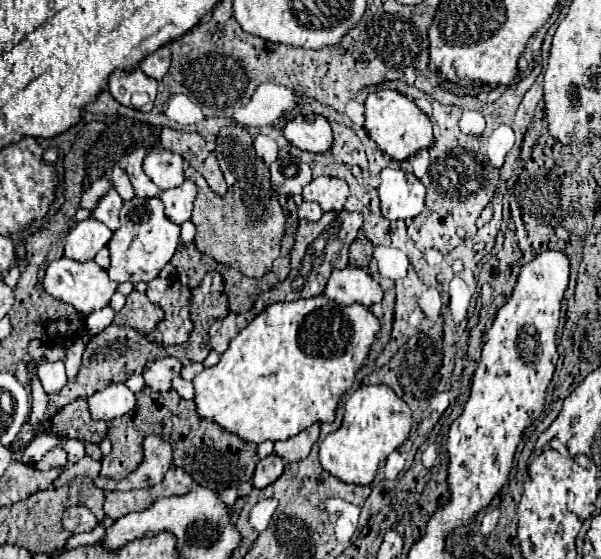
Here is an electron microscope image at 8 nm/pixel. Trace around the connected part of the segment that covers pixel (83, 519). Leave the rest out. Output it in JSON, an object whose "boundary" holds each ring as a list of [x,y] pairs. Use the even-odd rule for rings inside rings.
{"boundary":[[[70,507],[64,511],[62,517],[62,525],[64,529],[72,531],[72,533],[82,533],[82,531],[92,531],[100,521],[96,521],[96,517],[86,509],[86,507]]]}

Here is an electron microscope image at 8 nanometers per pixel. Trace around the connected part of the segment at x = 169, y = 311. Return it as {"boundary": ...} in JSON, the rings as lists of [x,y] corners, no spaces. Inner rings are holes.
{"boundary":[[[156,277],[148,283],[146,297],[164,309],[164,321],[156,325],[154,331],[146,333],[148,341],[160,343],[160,347],[172,347],[188,341],[192,333],[190,319],[190,297],[192,291],[178,279]]]}

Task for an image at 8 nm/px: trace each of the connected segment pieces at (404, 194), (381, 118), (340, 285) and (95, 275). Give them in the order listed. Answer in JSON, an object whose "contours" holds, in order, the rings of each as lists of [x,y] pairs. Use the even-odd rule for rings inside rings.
{"contours":[[[[386,167],[380,179],[378,195],[386,219],[410,219],[424,209],[426,187],[414,173]]],[[[380,89],[374,91],[366,97],[366,123],[364,129],[366,133],[376,141],[376,145],[388,153],[392,159],[402,161],[406,157],[410,157],[412,153],[424,149],[430,145],[432,141],[432,123],[430,117],[424,115],[424,111],[420,111],[420,107],[410,101],[408,97],[404,97],[398,91],[388,91],[388,89]]],[[[348,265],[342,271],[334,269],[324,289],[324,295],[336,301],[338,305],[362,303],[366,307],[380,303],[382,293],[384,293],[382,287],[372,279],[372,275],[366,269],[352,267],[352,265]]],[[[62,257],[62,259],[56,259],[52,261],[46,271],[44,271],[44,277],[40,279],[42,287],[46,289],[46,293],[50,293],[52,297],[56,299],[62,299],[64,303],[70,303],[74,305],[78,311],[90,315],[92,311],[96,309],[102,309],[108,305],[112,293],[116,291],[118,283],[116,281],[110,281],[108,279],[108,273],[104,269],[100,269],[94,261],[74,261],[74,259],[68,259],[68,257]]]]}

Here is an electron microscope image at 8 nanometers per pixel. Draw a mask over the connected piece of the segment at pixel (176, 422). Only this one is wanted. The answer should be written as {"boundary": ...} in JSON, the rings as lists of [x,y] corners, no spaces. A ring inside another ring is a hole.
{"boundary":[[[144,387],[140,393],[136,393],[136,409],[126,413],[124,417],[112,419],[108,425],[108,439],[112,441],[112,451],[102,459],[102,475],[110,479],[124,479],[130,475],[142,461],[142,439],[146,435],[160,435],[174,447],[174,465],[184,469],[198,485],[210,487],[210,489],[228,489],[238,487],[240,483],[246,483],[252,479],[258,453],[256,443],[246,443],[238,435],[232,435],[224,431],[218,423],[204,419],[196,411],[196,403],[182,399],[176,395],[176,391],[168,393],[156,393],[150,387]]]}

